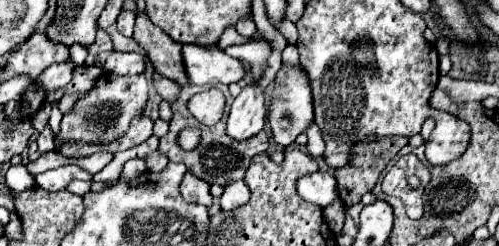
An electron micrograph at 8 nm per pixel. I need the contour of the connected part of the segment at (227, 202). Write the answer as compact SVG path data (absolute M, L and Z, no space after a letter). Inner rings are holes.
M235 181L235 183L229 183L225 187L225 193L221 197L221 209L223 211L233 211L241 205L245 205L249 201L249 195L251 191L247 189L247 183L245 181Z

